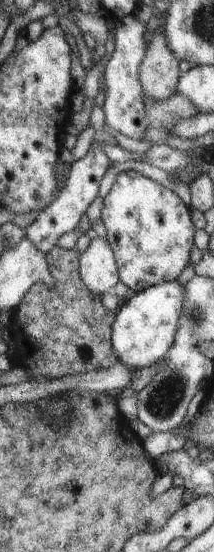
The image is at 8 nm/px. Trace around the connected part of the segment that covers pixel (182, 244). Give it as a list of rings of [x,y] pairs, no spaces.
[[[135,170],[122,171],[116,176],[116,180],[113,183],[109,193],[107,193],[104,198],[104,204],[102,207],[102,221],[105,225],[105,229],[107,230],[107,241],[108,244],[112,247],[114,251],[114,256],[116,259],[116,264],[118,267],[120,281],[122,281],[129,289],[130,294],[143,291],[145,288],[154,286],[155,284],[161,282],[168,282],[177,280],[181,271],[185,269],[188,265],[190,265],[189,253],[193,246],[195,245],[193,242],[193,235],[195,235],[195,225],[191,220],[191,207],[186,205],[181,198],[179,198],[171,189],[151,180],[151,178],[147,178],[136,172]]]

